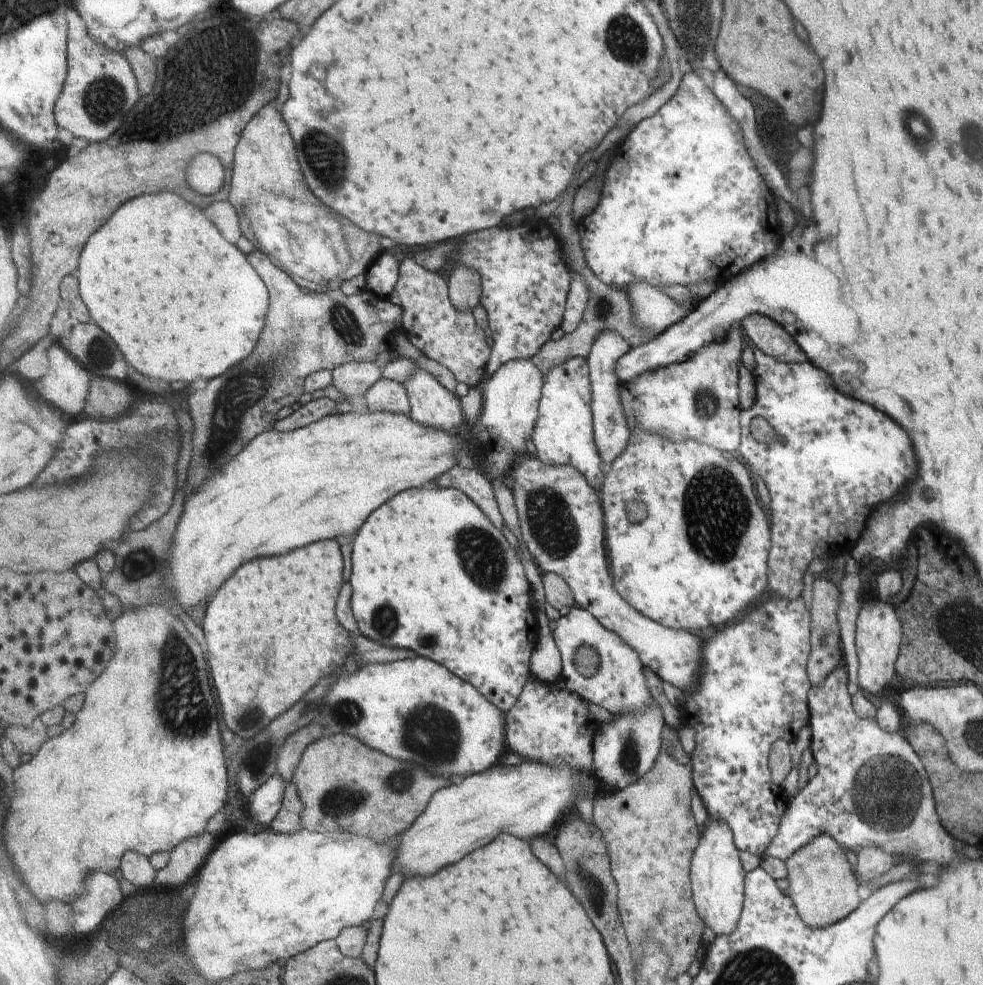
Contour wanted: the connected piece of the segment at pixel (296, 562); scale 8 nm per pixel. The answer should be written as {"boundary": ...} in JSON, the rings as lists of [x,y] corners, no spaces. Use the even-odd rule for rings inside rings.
{"boundary":[[[327,539],[309,546],[294,550],[286,555],[273,556],[273,558],[257,558],[241,565],[239,570],[225,583],[209,602],[209,610],[206,610],[204,618],[205,624],[201,622],[202,628],[205,628],[205,638],[209,644],[209,664],[213,666],[213,680],[215,686],[219,690],[221,696],[221,704],[223,704],[223,718],[227,722],[227,726],[233,730],[235,734],[239,734],[244,740],[255,737],[261,732],[265,726],[273,718],[280,717],[281,714],[287,712],[291,706],[295,706],[314,686],[317,686],[325,679],[331,678],[341,667],[344,658],[348,656],[348,652],[352,647],[351,633],[339,624],[337,620],[337,598],[339,598],[339,588],[343,586],[343,554],[341,554],[341,546],[335,539]]]}

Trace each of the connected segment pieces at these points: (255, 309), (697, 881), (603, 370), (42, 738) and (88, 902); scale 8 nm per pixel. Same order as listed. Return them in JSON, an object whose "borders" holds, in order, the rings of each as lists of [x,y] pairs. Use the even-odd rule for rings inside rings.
{"borders":[[[[164,192],[153,194],[153,196],[141,196],[117,210],[113,218],[89,240],[89,244],[83,250],[83,256],[80,256],[80,265],[78,266],[78,281],[80,282],[80,293],[88,306],[92,319],[97,323],[125,354],[129,364],[148,379],[159,379],[170,382],[195,382],[199,378],[210,381],[215,377],[225,374],[235,364],[243,362],[251,352],[255,350],[259,336],[265,328],[265,316],[269,310],[269,290],[261,276],[257,274],[252,264],[249,264],[248,256],[245,256],[235,243],[229,242],[221,234],[221,231],[207,218],[207,215],[199,207],[196,207],[187,199],[181,198],[181,195]]],[[[715,819],[707,820],[703,824],[702,829],[702,837],[701,837],[701,846],[697,845],[697,854],[693,853],[693,898],[697,898],[697,910],[701,910],[701,918],[705,921],[705,926],[713,932],[713,934],[717,935],[727,935],[731,934],[733,930],[736,929],[737,921],[740,918],[741,912],[741,900],[744,900],[744,868],[741,868],[741,864],[739,864],[739,858],[737,858],[737,848],[733,844],[732,832],[727,826],[726,822],[716,821]]],[[[604,330],[600,336],[597,336],[596,341],[592,345],[592,351],[587,358],[590,364],[590,378],[592,379],[593,389],[593,420],[594,420],[594,435],[596,445],[608,467],[616,458],[619,458],[628,445],[632,432],[629,428],[629,422],[623,414],[622,403],[625,399],[620,396],[618,386],[622,383],[614,370],[617,366],[617,361],[632,349],[633,345],[627,342],[617,331]]],[[[37,717],[36,721],[29,728],[9,725],[5,733],[21,754],[30,754],[33,757],[39,754],[40,748],[50,739],[48,726],[40,717]]],[[[95,872],[88,878],[88,887],[88,896],[74,901],[71,906],[76,910],[78,932],[93,934],[101,928],[109,912],[119,910],[125,904],[127,896],[121,888],[119,877],[109,873]]]]}

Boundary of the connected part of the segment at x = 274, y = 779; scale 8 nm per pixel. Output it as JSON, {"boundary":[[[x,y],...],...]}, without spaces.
{"boundary":[[[277,774],[272,776],[263,786],[256,790],[249,802],[251,814],[259,818],[259,822],[270,825],[281,812],[286,794],[287,782]]]}

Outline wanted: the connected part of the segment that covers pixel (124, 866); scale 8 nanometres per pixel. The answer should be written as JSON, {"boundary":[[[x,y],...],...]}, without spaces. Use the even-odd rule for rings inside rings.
{"boundary":[[[137,851],[125,853],[120,868],[120,875],[141,890],[151,888],[158,873],[150,858]]]}

